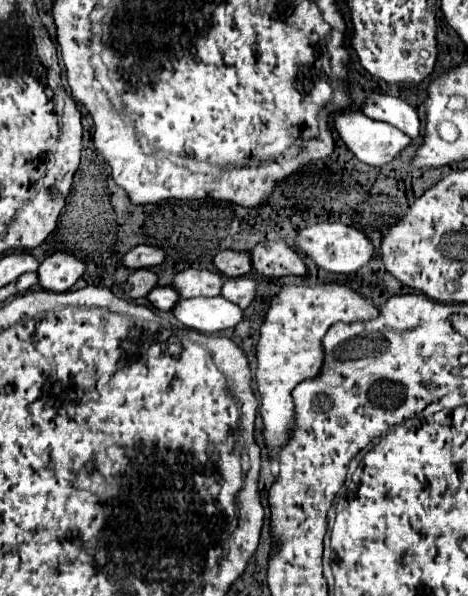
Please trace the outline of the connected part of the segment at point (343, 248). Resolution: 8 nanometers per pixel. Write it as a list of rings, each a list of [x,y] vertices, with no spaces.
[[[323,222],[323,224],[313,224],[303,228],[301,232],[297,232],[295,248],[297,252],[311,258],[319,268],[335,274],[349,274],[359,270],[371,260],[371,254],[373,254],[371,240],[361,230],[353,226],[345,226],[341,222]]]

